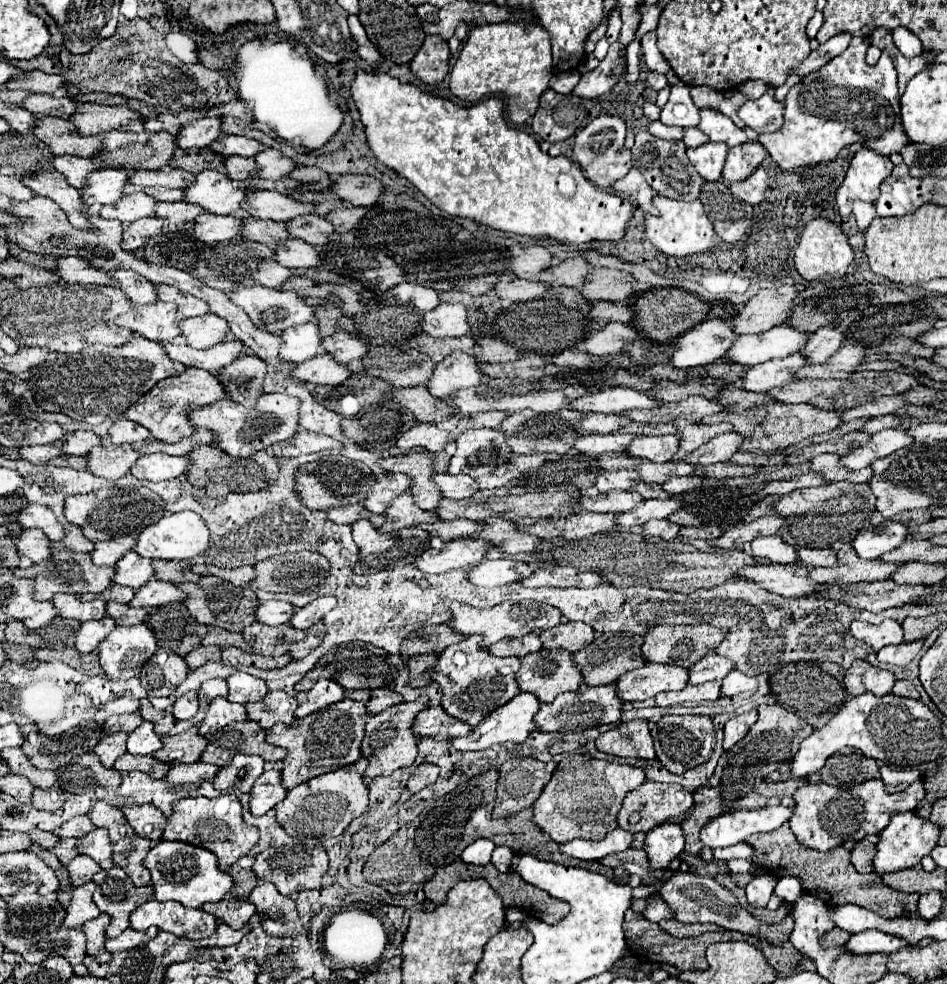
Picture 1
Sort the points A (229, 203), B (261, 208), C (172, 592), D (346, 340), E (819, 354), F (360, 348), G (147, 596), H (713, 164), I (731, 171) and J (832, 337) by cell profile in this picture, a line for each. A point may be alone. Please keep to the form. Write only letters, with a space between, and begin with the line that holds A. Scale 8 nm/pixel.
A
B
C G
D F
E J
H
I

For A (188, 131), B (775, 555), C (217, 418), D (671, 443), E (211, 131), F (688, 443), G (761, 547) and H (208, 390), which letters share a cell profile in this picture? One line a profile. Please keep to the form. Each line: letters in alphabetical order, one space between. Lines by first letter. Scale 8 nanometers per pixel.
A E
B G
C
D
F
H

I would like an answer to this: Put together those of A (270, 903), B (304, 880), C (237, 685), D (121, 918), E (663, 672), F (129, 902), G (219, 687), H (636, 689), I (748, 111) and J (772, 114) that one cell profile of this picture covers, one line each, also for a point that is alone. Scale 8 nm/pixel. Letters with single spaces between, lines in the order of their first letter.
A
B
C
D F
E H
G
I J

